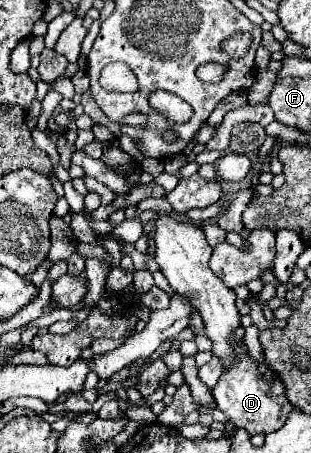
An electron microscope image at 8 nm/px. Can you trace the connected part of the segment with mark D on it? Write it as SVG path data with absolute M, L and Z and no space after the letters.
M160 216L156 220L156 262L160 264L162 274L168 278L170 286L190 300L190 304L200 312L204 320L206 336L212 340L212 354L220 358L224 372L218 384L212 388L212 396L218 408L234 422L236 428L244 428L250 436L262 432L278 430L286 418L290 408L294 408L284 392L284 384L280 376L274 372L272 382L264 382L264 376L258 372L258 362L248 354L244 338L232 340L234 332L240 328L240 312L236 308L234 290L226 288L220 278L212 274L208 268L208 260L212 254L210 244L204 238L204 232L198 226L178 222L170 216Z

